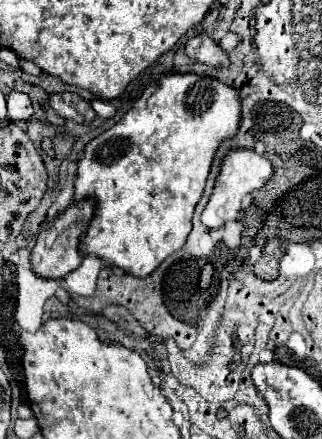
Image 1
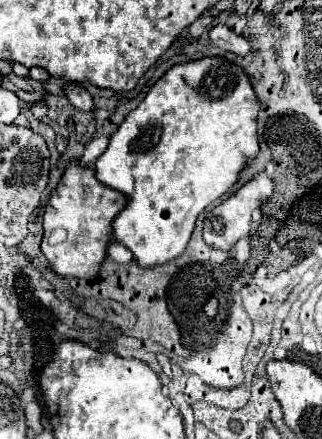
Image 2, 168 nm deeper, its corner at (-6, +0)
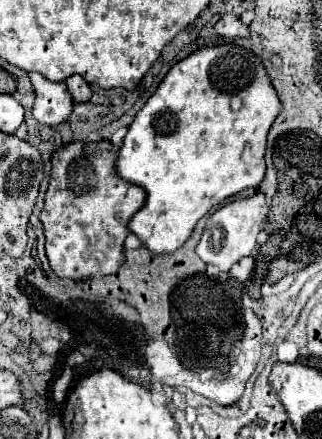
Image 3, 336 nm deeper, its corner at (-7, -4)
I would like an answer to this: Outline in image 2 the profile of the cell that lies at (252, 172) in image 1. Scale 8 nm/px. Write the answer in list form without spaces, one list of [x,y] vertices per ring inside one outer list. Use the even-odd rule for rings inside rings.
[[[262,171],[256,173],[248,183],[244,183],[234,195],[230,195],[230,199],[226,199],[224,203],[220,203],[218,207],[214,207],[210,211],[204,222],[203,238],[208,245],[218,247],[228,251],[240,237],[246,237],[250,231],[250,221],[252,221],[252,211],[256,207],[260,207],[268,197],[272,195],[272,179]]]

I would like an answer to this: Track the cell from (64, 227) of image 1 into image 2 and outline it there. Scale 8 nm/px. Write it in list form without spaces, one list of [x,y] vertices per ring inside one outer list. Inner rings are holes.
[[[78,163],[70,165],[58,187],[52,191],[44,213],[42,253],[50,261],[52,271],[60,277],[80,279],[96,275],[106,257],[112,219],[120,213],[120,209],[124,209],[124,205],[126,197],[98,183],[92,169],[80,167]]]

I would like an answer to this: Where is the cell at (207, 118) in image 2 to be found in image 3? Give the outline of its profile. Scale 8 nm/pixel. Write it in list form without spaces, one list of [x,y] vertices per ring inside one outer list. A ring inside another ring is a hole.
[[[231,43],[201,47],[169,69],[157,91],[131,123],[117,161],[117,173],[147,191],[147,203],[133,215],[129,229],[151,253],[161,255],[177,251],[207,211],[223,199],[243,189],[257,187],[263,181],[267,133],[279,113],[279,95],[261,59],[249,49]]]

